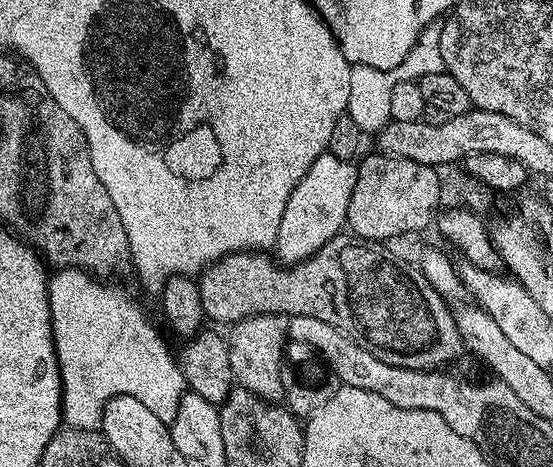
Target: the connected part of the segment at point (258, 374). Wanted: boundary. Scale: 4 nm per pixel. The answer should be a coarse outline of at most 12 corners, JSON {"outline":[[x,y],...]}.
{"outline":[[253,315],[228,331],[237,386],[281,404],[290,320]]}

